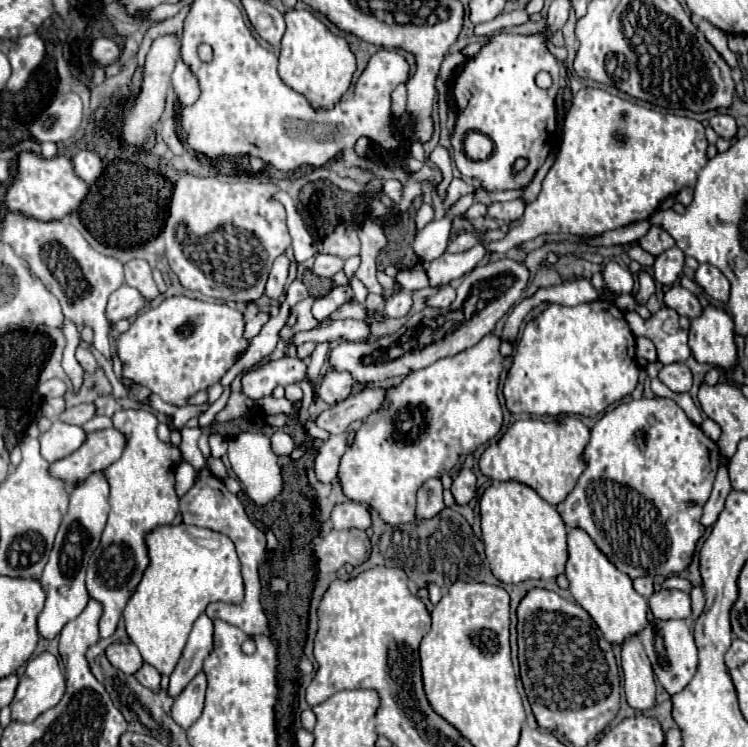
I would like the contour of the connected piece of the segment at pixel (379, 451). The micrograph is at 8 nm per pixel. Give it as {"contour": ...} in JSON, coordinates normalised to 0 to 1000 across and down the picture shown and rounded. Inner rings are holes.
{"contour":[[[651,447],[640,461],[614,471],[606,479],[584,482],[582,487],[549,498],[533,517],[520,519],[517,535],[507,552],[493,557],[475,581],[472,597],[456,613],[453,637],[459,659],[475,672],[485,672],[507,685],[517,701],[536,701],[555,696],[555,661],[571,640],[590,637],[603,629],[614,610],[635,605],[640,594],[654,592],[672,568],[670,544],[664,535],[664,514],[670,501],[670,455]]]}

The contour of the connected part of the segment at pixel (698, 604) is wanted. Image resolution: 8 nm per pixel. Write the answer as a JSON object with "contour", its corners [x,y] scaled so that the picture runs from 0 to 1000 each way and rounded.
{"contour":[[[929,784],[924,790],[924,806],[926,806],[926,822],[924,822],[924,830],[929,835],[929,830],[934,827],[934,822],[940,819],[940,811],[943,811],[943,798],[940,798],[940,790],[937,784]]]}

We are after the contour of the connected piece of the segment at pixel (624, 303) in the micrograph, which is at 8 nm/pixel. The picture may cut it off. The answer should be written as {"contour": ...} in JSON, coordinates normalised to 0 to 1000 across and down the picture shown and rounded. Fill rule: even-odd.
{"contour":[[[832,394],[821,403],[821,407],[832,416],[850,416],[860,427],[870,424],[870,419],[862,408],[850,404],[846,394]]]}

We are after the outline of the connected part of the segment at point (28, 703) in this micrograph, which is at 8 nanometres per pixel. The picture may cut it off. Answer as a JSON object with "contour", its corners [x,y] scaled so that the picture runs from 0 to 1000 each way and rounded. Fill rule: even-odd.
{"contour":[[[55,873],[44,881],[25,910],[20,934],[15,940],[15,964],[41,967],[57,953],[76,945],[87,926],[87,905],[76,878]]]}

